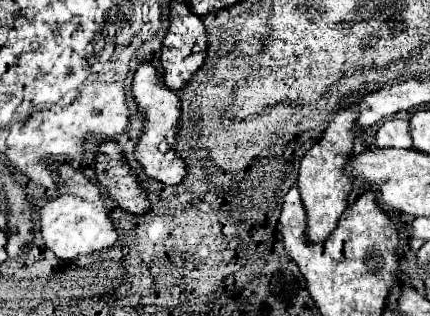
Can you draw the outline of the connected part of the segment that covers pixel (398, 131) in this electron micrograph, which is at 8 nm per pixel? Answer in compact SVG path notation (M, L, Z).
M396 117L382 121L374 139L376 139L374 141L376 147L396 147L396 149L412 147L412 139L408 135L408 121L402 121Z

